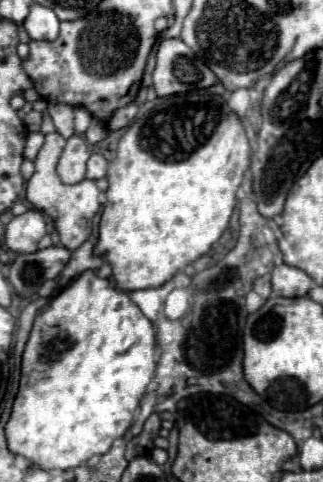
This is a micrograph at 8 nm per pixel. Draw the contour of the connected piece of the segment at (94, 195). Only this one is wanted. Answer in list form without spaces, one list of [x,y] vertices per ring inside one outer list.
[[[58,132],[46,134],[44,148],[40,150],[38,158],[34,160],[36,172],[26,182],[26,196],[40,212],[46,212],[56,220],[56,230],[60,234],[62,246],[68,248],[68,250],[76,250],[80,244],[84,244],[88,240],[88,236],[92,232],[92,218],[100,210],[100,190],[96,188],[94,180],[82,180],[78,184],[66,186],[66,184],[60,182],[60,178],[56,174],[54,176],[48,176],[48,174],[44,176],[44,154],[60,154],[64,144],[66,144],[66,140]]]

